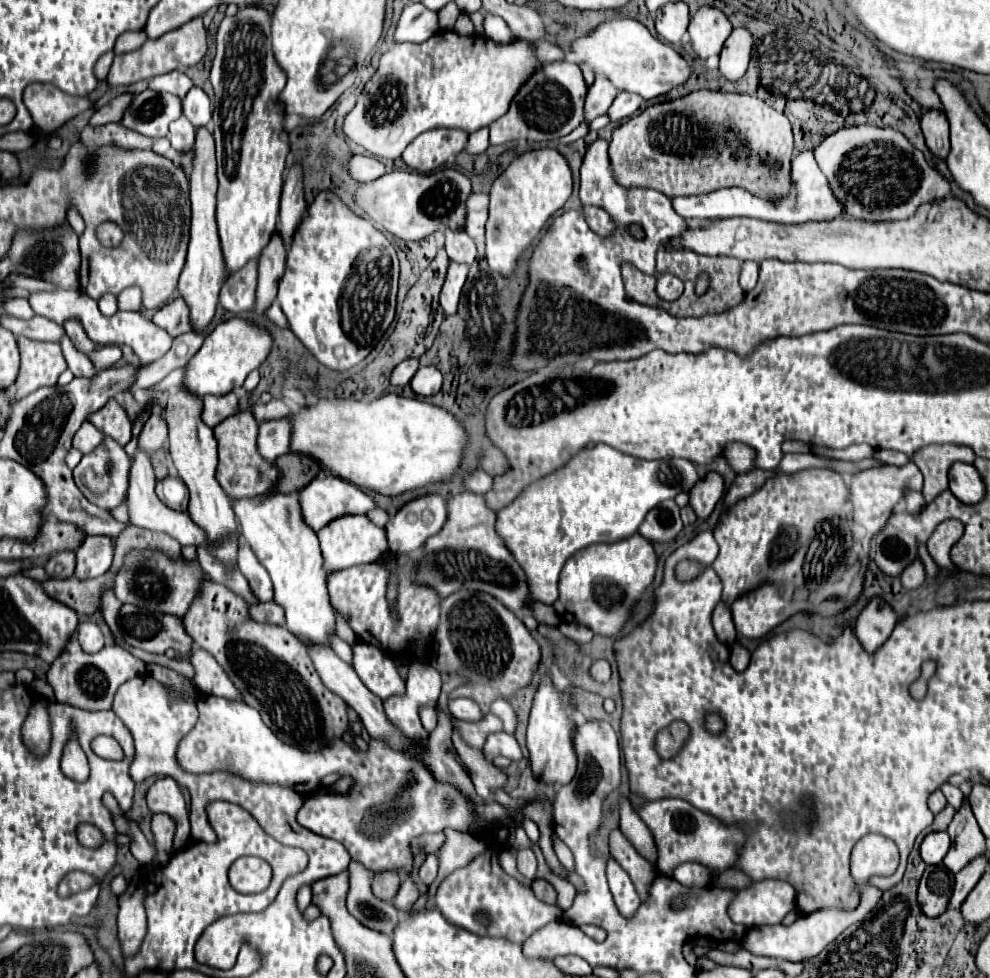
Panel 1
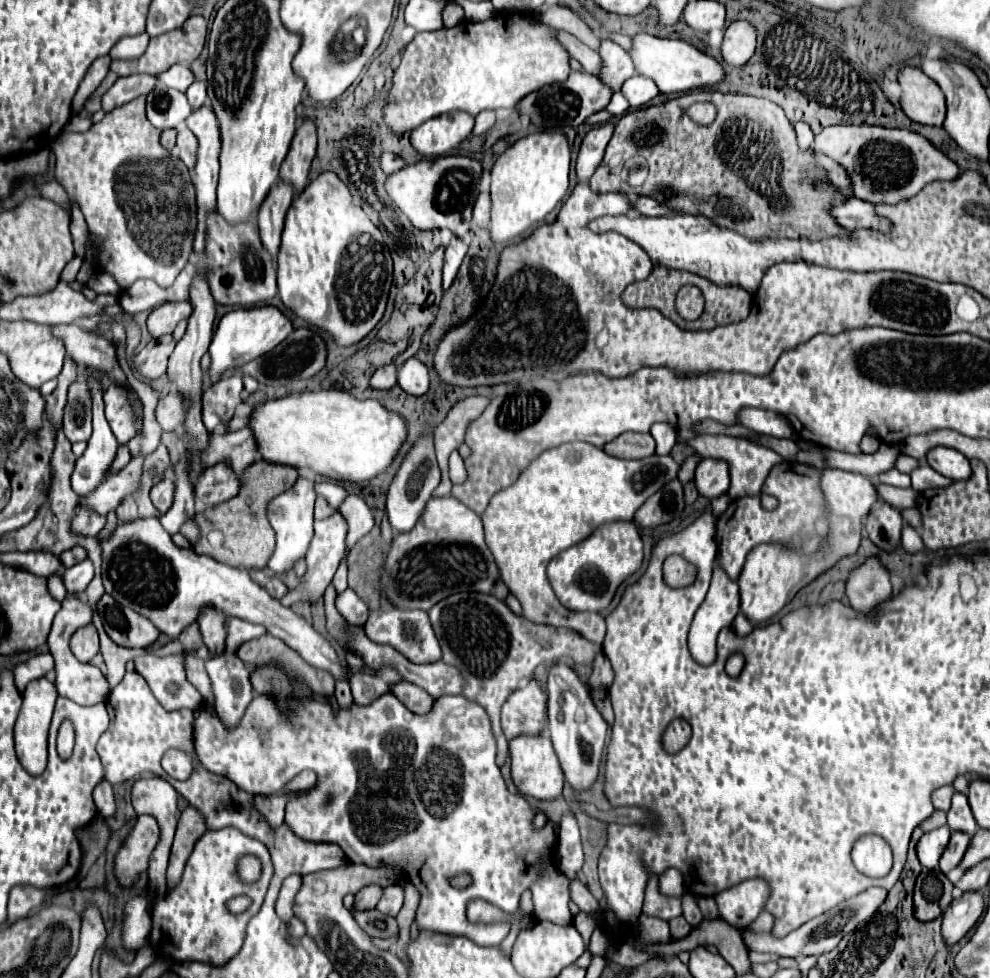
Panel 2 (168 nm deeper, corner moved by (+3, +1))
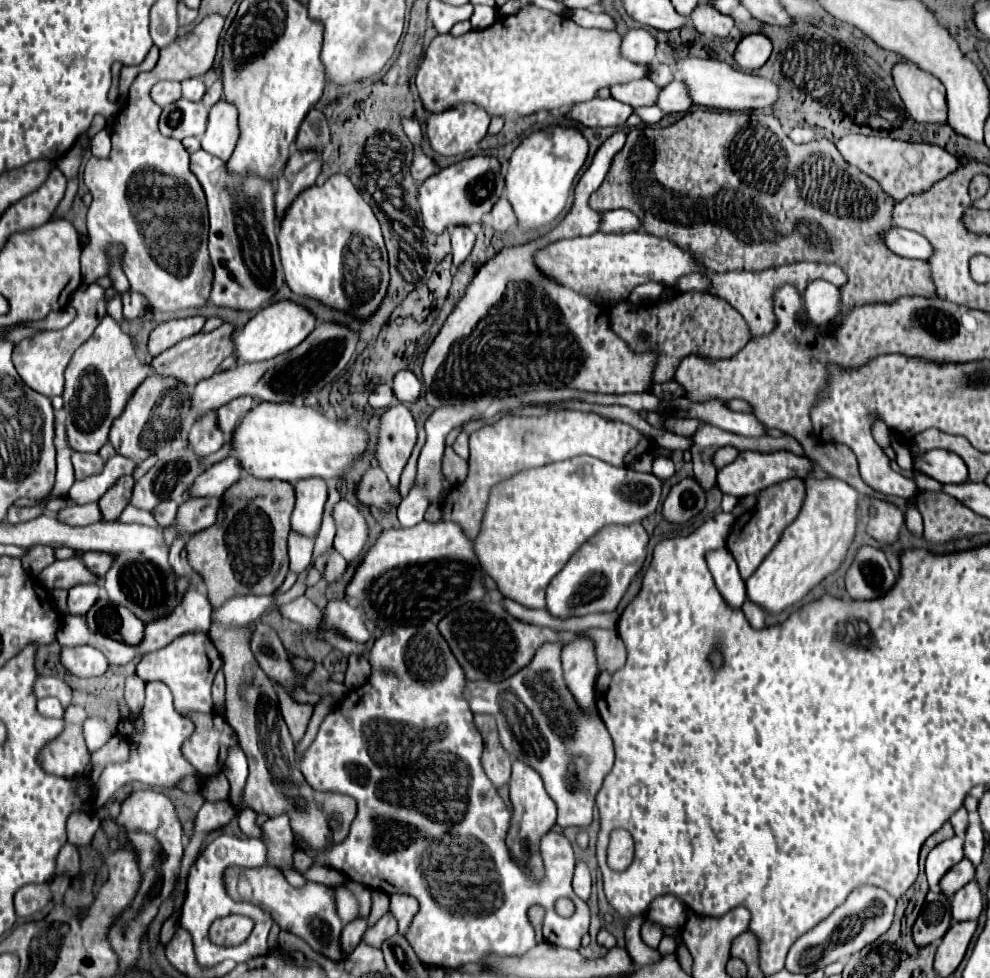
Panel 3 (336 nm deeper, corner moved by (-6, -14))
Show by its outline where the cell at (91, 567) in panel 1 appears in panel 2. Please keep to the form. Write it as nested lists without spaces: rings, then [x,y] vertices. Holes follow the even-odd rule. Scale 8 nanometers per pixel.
[[[85,558],[83,562],[79,562],[73,568],[67,568],[63,572],[63,582],[65,582],[69,594],[73,594],[73,592],[85,592],[87,584],[91,580],[93,580],[93,562],[89,558]]]

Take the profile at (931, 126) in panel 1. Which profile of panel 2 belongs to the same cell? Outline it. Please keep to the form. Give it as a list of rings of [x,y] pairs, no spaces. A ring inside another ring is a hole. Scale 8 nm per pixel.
[[[903,68],[899,72],[899,84],[901,84],[901,106],[903,112],[913,120],[913,122],[921,122],[927,126],[941,126],[945,120],[945,96],[941,92],[941,88],[929,80],[929,76],[925,76],[919,68]]]

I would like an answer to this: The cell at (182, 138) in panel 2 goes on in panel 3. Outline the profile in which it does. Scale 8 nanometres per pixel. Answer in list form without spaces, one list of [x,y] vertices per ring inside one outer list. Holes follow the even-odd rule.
[[[204,149],[192,153],[190,157],[190,169],[200,179],[206,199],[208,199],[209,234],[208,251],[212,265],[214,265],[214,285],[210,293],[210,305],[230,307],[230,309],[242,309],[242,311],[258,311],[272,303],[274,293],[284,283],[282,263],[278,255],[278,243],[276,243],[276,209],[274,209],[274,185],[268,179],[262,179],[258,175],[232,175],[228,173],[228,167],[222,159],[206,153]]]

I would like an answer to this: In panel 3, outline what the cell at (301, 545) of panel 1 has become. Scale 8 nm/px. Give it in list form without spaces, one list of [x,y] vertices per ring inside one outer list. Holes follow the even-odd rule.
[[[318,477],[300,479],[294,485],[294,491],[296,491],[296,507],[292,511],[292,529],[308,537],[314,537],[320,527],[324,503],[328,497],[326,481]]]

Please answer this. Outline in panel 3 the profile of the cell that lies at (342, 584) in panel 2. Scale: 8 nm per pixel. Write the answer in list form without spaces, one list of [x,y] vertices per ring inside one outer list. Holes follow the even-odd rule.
[[[340,499],[332,507],[332,519],[336,523],[336,537],[334,537],[336,551],[348,563],[356,561],[362,555],[362,549],[368,539],[368,527],[364,517],[360,515],[358,507],[348,503],[346,499]]]

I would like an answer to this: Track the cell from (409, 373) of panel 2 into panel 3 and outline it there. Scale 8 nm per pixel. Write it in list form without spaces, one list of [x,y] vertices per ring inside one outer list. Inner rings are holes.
[[[402,369],[394,375],[392,391],[394,391],[394,397],[402,403],[416,403],[420,397],[420,387],[422,387],[420,381],[408,369]]]

